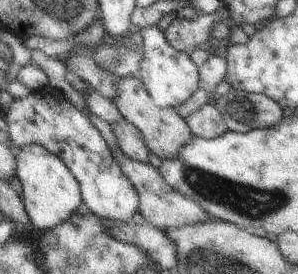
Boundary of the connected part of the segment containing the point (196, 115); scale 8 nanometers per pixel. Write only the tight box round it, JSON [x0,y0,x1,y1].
[185,101,228,139]

